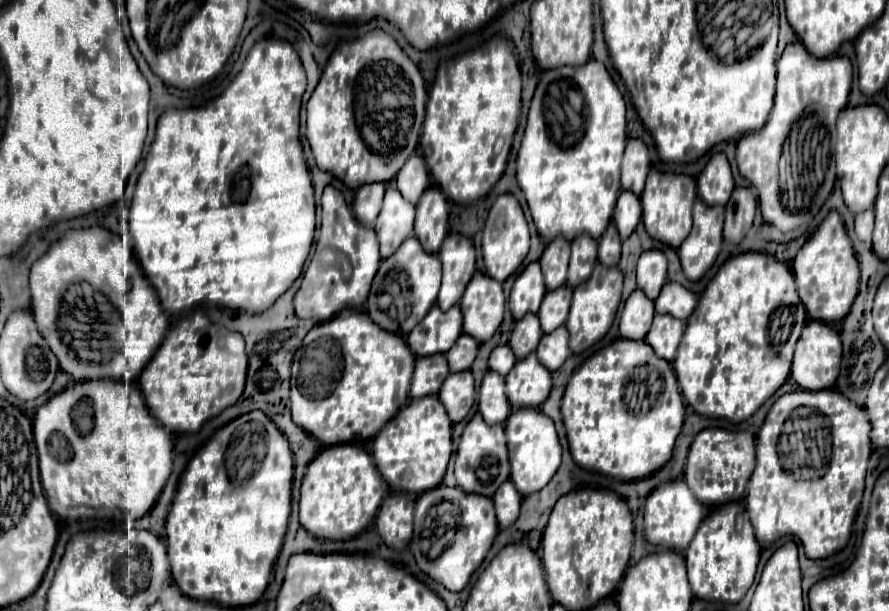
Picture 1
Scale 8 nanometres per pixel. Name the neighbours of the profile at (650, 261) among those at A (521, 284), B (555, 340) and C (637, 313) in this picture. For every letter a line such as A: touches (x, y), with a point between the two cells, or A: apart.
A: apart
B: apart
C: touches (645, 294)

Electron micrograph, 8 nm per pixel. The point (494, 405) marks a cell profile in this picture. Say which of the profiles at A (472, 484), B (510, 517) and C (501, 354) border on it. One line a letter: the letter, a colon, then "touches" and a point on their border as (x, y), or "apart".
A: touches (486, 421)
B: apart
C: touches (497, 372)

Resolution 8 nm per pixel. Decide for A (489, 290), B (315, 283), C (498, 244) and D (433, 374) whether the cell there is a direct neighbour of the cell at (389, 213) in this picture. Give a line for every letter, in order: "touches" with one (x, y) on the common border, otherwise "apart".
A: apart
B: touches (378, 243)
C: apart
D: apart

